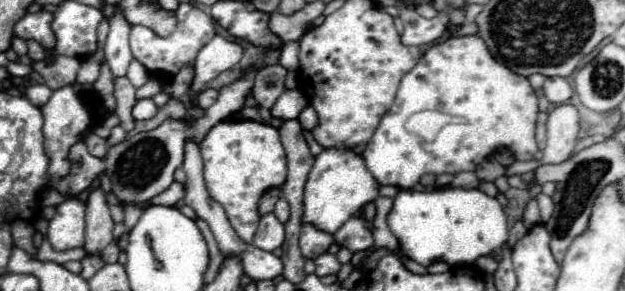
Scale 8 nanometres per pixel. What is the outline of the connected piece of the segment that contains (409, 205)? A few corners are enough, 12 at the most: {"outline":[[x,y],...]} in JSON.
{"outline":[[401,189],[387,225],[425,267],[473,263],[509,237],[479,189]]}

